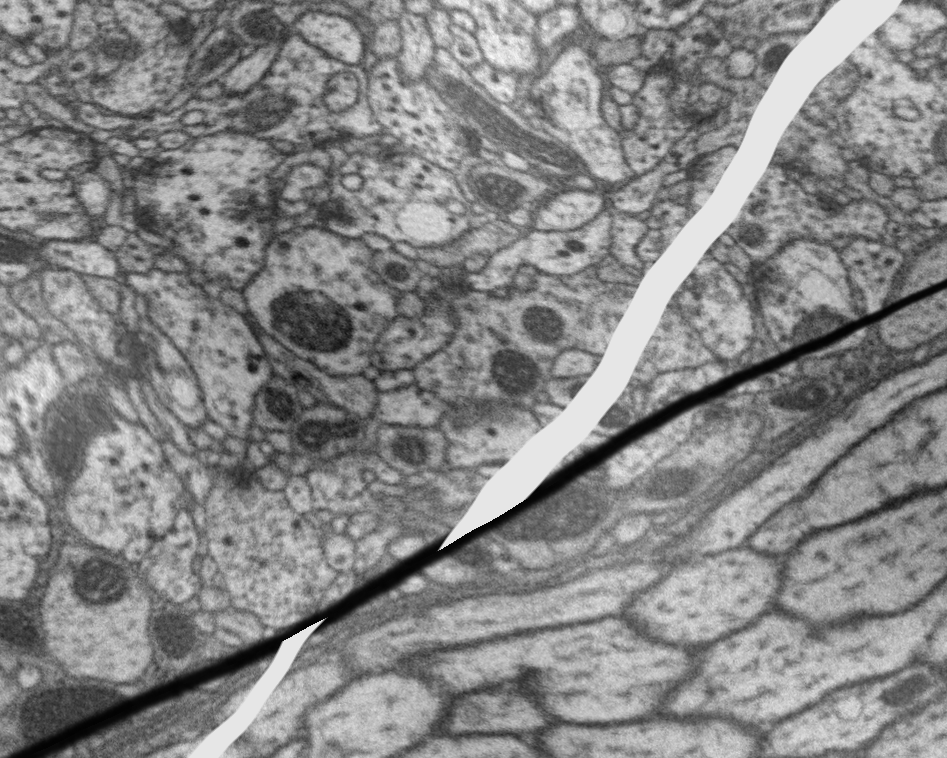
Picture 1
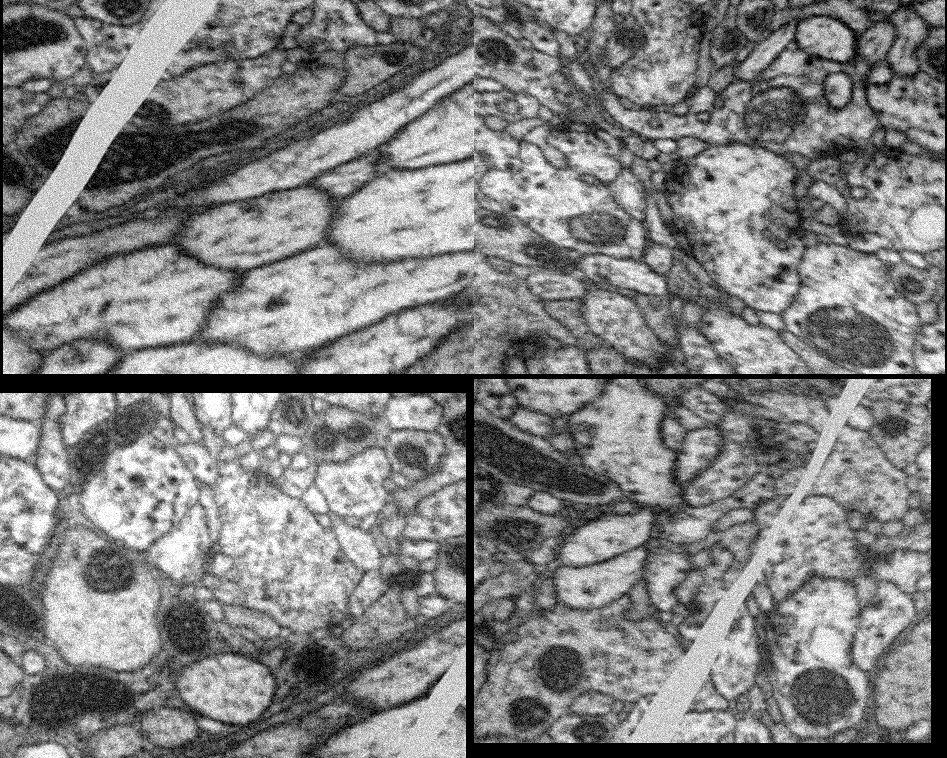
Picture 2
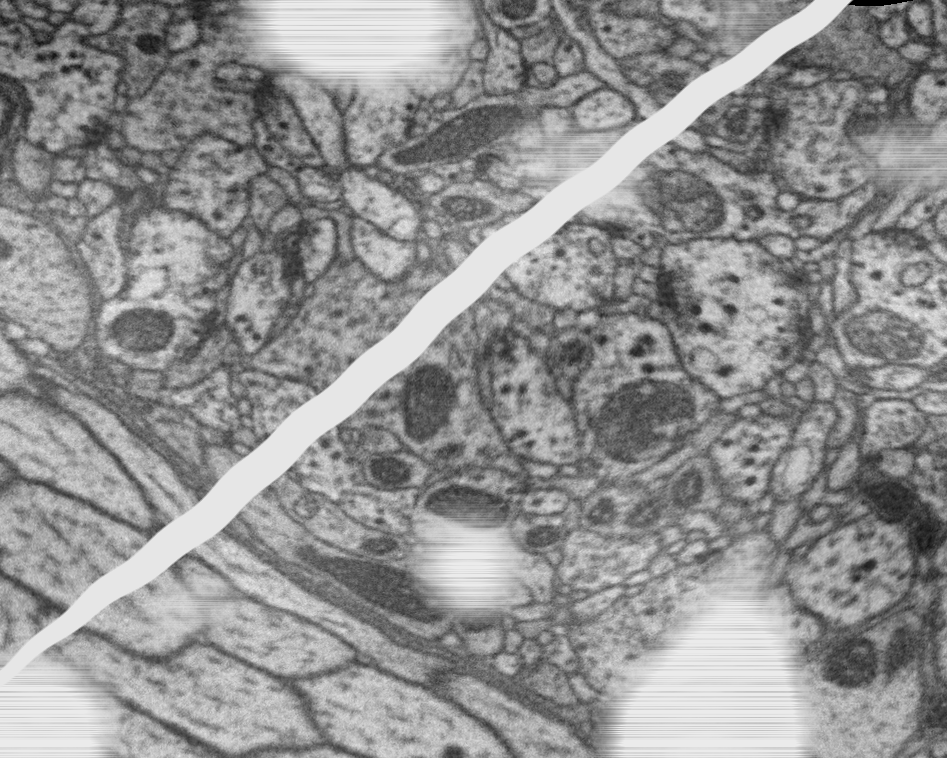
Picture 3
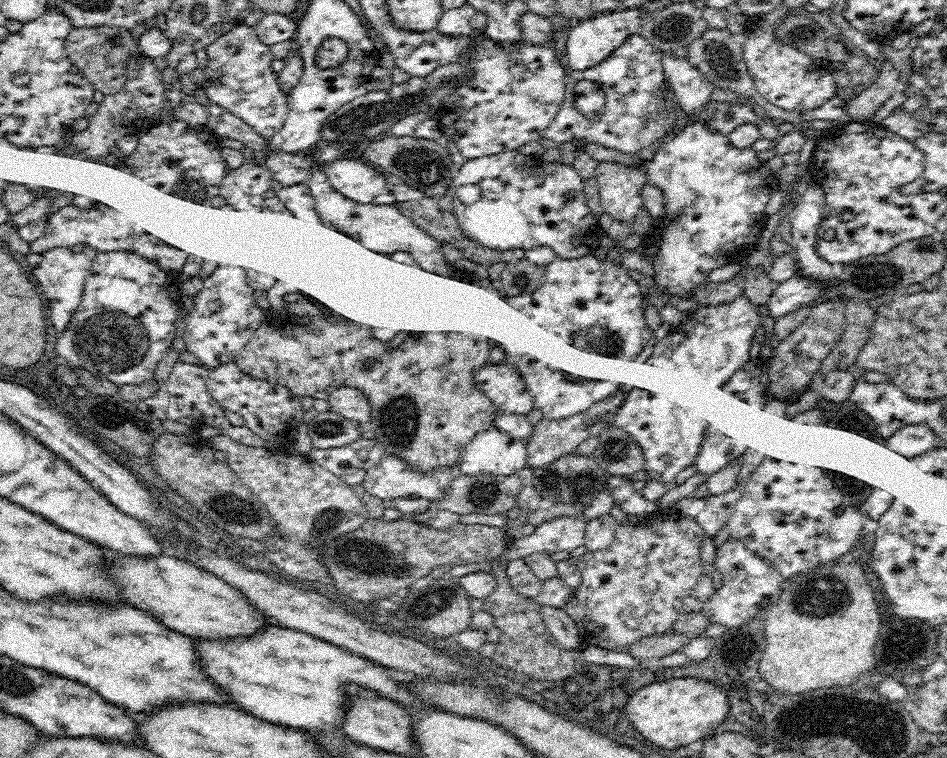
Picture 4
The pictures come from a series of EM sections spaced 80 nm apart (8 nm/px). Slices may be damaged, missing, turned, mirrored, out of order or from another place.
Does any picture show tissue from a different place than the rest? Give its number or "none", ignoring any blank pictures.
none

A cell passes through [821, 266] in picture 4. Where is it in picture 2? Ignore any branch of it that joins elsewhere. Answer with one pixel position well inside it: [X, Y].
[628, 191]

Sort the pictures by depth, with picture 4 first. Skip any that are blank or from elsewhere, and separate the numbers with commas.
4, 1, 2, 3

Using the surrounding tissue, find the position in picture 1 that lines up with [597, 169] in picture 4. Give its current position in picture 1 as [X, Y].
[327, 156]

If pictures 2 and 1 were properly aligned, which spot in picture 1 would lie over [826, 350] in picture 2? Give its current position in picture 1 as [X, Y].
[280, 335]

